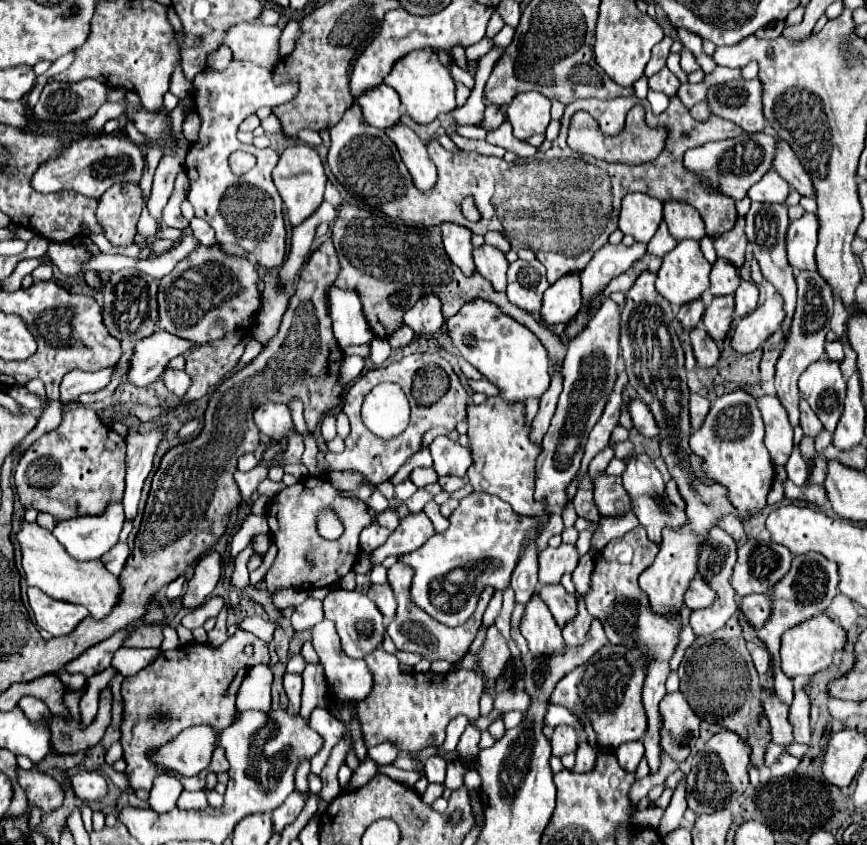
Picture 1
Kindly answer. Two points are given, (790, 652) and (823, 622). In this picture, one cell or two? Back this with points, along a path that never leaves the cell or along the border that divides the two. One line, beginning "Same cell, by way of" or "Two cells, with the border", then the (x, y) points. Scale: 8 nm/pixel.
Same cell, by way of (805, 637)

